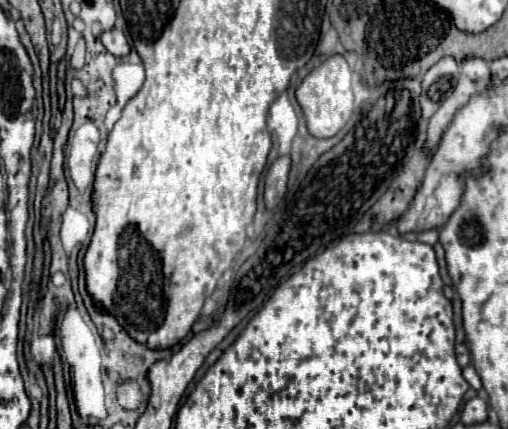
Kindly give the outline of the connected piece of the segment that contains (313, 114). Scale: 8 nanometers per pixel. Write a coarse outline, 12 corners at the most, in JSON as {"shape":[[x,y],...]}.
{"shape":[[340,55],[296,89],[310,135],[334,137],[354,109],[352,71]]}

